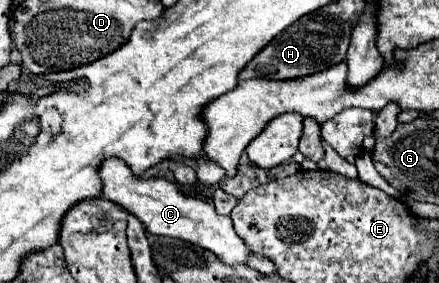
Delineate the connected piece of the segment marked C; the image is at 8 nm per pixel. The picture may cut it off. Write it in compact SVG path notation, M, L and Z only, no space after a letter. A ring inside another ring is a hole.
M117 158L105 160L105 164L101 164L99 168L99 176L103 184L101 196L109 198L115 204L121 204L129 214L137 216L147 228L147 232L197 244L213 252L219 260L223 260L229 266L247 264L249 254L253 254L253 250L235 234L235 228L229 216L219 216L213 204L205 200L185 196L177 188L175 182L169 182L167 178L161 178L161 176L153 176L153 178L133 176L131 168L123 160L117 160Z

